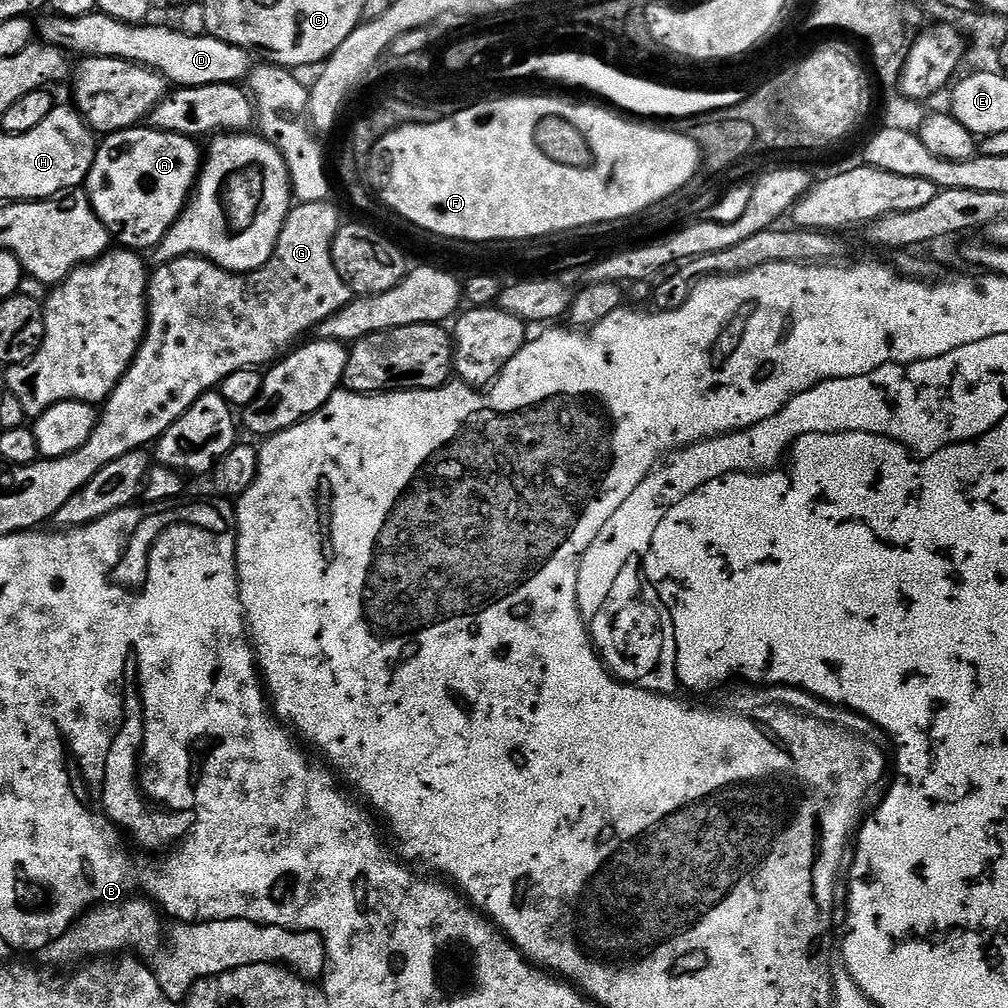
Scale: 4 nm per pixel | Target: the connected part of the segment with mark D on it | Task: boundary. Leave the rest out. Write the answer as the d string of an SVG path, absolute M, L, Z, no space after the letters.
M99 10L82 18L48 14L38 24L38 36L43 43L61 48L68 54L84 52L80 54L85 57L105 56L131 64L141 64L143 68L152 68L165 80L181 88L215 84L239 85L247 79L248 73L254 67L253 53L249 49L227 44L207 34L191 36L175 27L159 28L152 23L128 24Z

